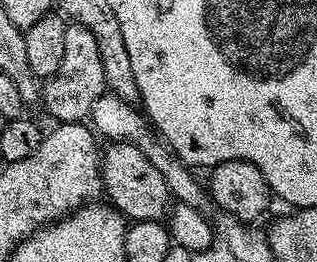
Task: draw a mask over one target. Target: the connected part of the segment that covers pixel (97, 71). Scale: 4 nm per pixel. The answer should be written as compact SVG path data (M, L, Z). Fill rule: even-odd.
M67 26L64 33L64 61L60 61L60 69L55 75L45 80L41 88L41 102L46 103L46 111L61 123L81 123L90 119L90 110L96 105L101 95L107 94L104 65L100 57L100 49L96 45L96 37L86 27Z

